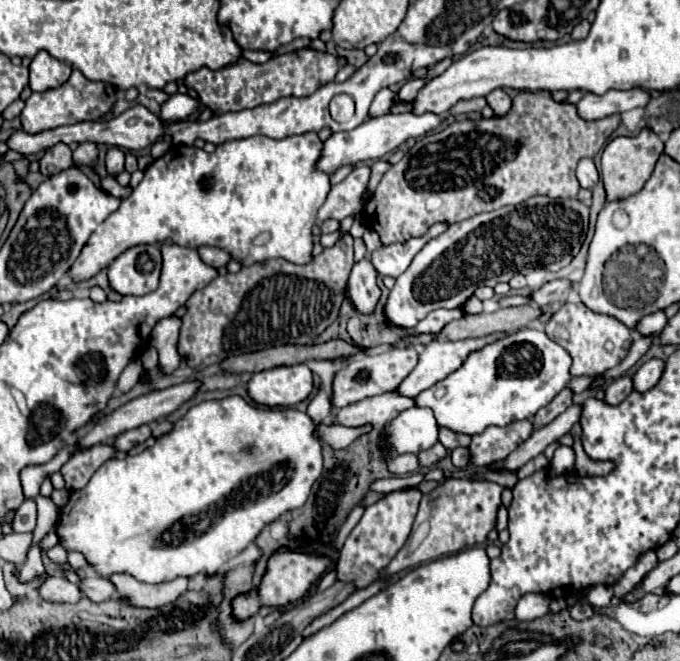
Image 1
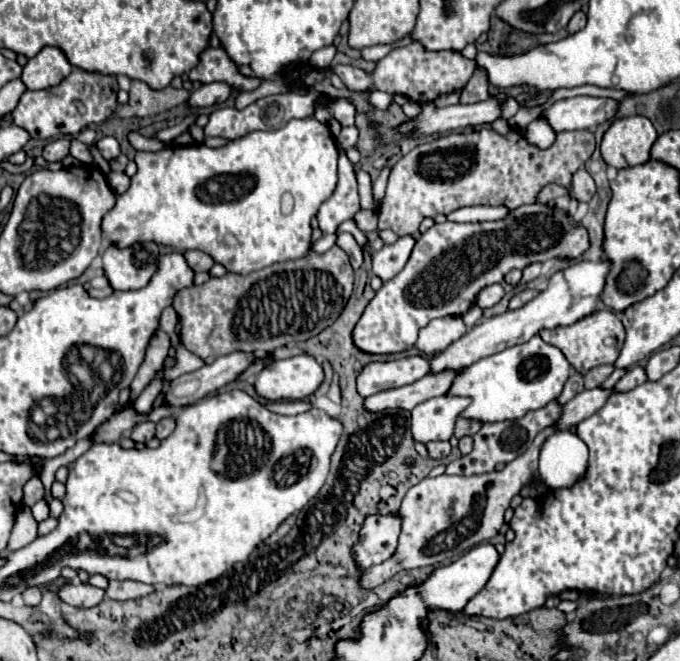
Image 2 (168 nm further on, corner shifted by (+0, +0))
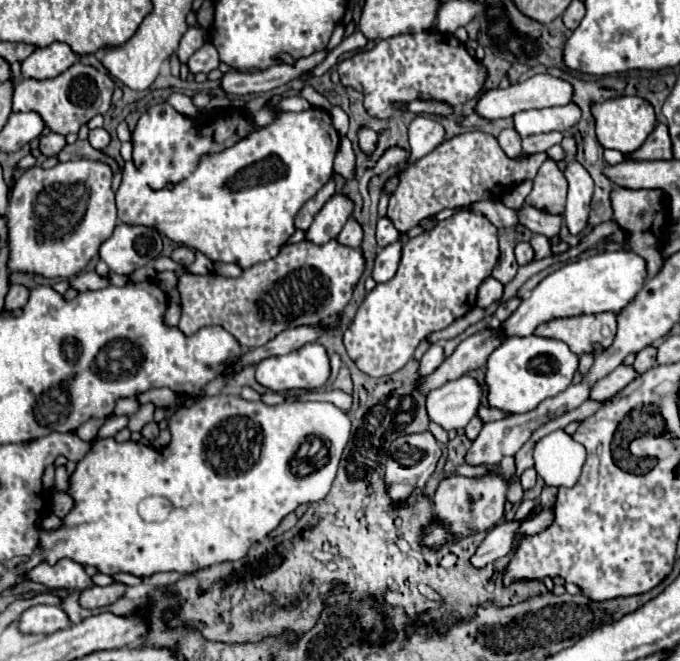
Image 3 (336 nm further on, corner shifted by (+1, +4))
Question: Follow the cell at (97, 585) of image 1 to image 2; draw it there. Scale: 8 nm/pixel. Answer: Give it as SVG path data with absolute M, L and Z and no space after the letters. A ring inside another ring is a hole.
M111 580L105 596L111 600L129 600L129 598L143 598L155 590L153 584L141 584L133 580Z

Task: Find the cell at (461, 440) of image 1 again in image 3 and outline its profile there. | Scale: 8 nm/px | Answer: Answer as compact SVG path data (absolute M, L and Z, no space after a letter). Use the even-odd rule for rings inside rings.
M480 404L476 416L478 416L482 422L492 422L492 420L500 420L500 418L504 418L504 416L508 416L508 414L500 412L500 410L496 410L496 408L488 408L486 404Z

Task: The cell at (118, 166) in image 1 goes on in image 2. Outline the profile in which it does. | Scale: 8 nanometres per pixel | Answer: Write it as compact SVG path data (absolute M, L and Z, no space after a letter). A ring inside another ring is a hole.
M105 136L105 138L97 140L97 148L99 148L99 152L101 152L101 156L105 160L113 160L113 158L117 158L121 154L119 152L119 142L113 136Z

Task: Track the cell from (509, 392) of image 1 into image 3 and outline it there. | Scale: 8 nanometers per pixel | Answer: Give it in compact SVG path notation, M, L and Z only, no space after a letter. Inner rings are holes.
M526 336L506 338L486 360L484 382L488 386L488 404L506 414L524 414L534 410L544 398L556 396L566 390L576 374L578 356L570 348L552 338Z

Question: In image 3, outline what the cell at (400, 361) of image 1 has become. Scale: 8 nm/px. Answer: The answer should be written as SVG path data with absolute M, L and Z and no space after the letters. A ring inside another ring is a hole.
M432 344L430 346L430 350L422 356L422 360L420 360L420 366L418 366L418 374L420 376L426 376L426 374L430 374L430 372L434 372L438 366L440 366L440 362L444 360L444 352L442 352L442 346L438 346L438 344Z

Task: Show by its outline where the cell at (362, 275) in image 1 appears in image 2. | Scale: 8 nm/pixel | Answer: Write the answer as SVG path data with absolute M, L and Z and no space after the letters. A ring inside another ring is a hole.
M341 232L339 238L337 238L337 246L343 248L349 258L351 258L351 266L357 270L363 262L363 252L361 252L361 246L355 242L355 238L349 234L349 232Z

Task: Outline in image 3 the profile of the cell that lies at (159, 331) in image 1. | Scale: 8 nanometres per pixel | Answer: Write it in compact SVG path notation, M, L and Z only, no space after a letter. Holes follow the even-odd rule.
M112 416L106 420L106 424L100 428L98 436L104 438L104 436L114 436L116 432L120 432L122 428L126 428L128 424L128 416Z

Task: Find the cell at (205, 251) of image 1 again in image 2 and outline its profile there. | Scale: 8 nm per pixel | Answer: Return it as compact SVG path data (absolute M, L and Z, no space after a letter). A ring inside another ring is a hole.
M187 250L183 252L185 256L185 262L189 264L189 268L193 268L193 272L207 272L215 262L211 256L207 256L205 252L199 252L199 250Z

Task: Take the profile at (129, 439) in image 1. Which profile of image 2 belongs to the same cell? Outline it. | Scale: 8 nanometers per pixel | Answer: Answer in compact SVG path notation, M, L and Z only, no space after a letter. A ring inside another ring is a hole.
M139 422L133 430L131 430L131 438L137 444L145 444L147 440L151 440L155 436L155 422Z

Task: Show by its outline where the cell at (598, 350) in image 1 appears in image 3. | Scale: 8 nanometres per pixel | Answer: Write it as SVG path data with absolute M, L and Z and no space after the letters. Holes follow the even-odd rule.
M602 312L596 316L572 316L568 320L550 320L548 324L540 324L534 334L562 340L578 356L598 356L612 344L616 336L616 314Z

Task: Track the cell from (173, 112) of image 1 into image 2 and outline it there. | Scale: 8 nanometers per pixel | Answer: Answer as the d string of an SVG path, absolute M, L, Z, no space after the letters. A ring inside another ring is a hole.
M211 82L211 84L203 84L199 90L193 90L193 94L189 98L189 104L193 108L209 108L209 106L223 104L229 96L231 96L229 84Z

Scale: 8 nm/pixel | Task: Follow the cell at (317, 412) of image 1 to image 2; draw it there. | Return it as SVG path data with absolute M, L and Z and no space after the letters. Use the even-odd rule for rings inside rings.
M279 400L279 402L267 402L265 404L267 410L277 412L277 414L299 414L299 412L307 412L311 408L309 402L291 402L291 400Z

